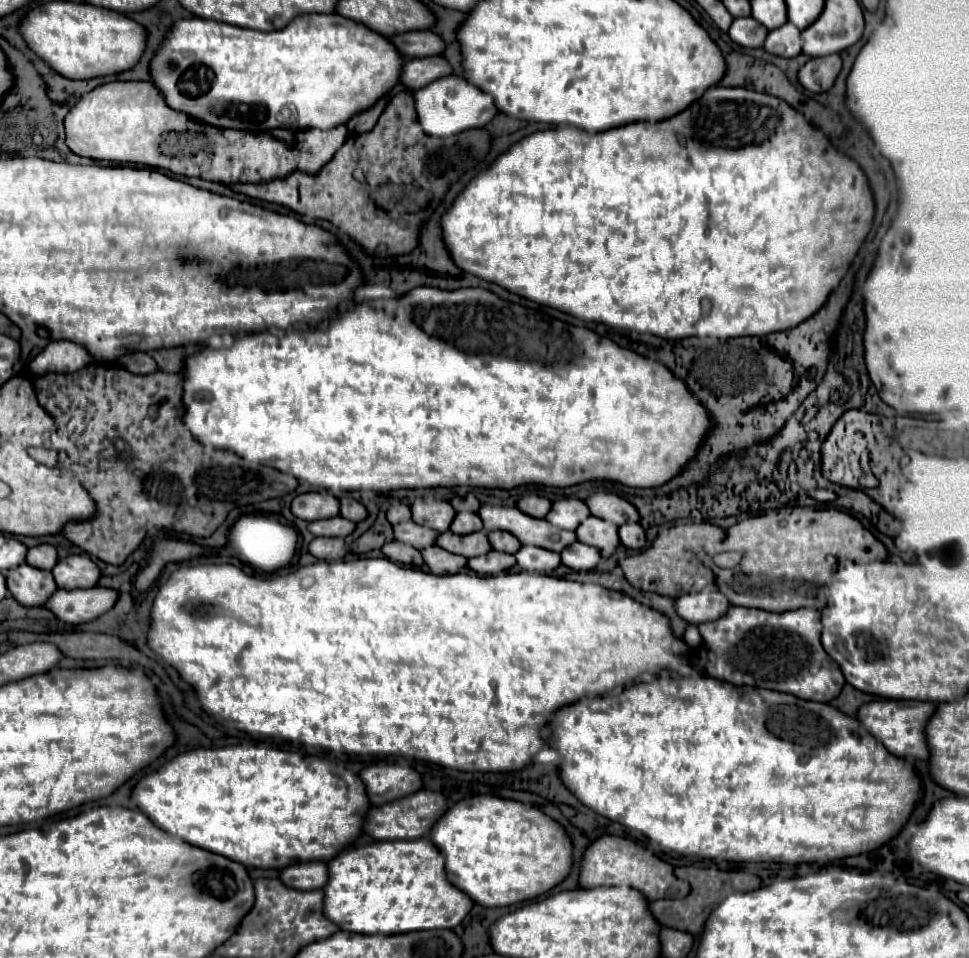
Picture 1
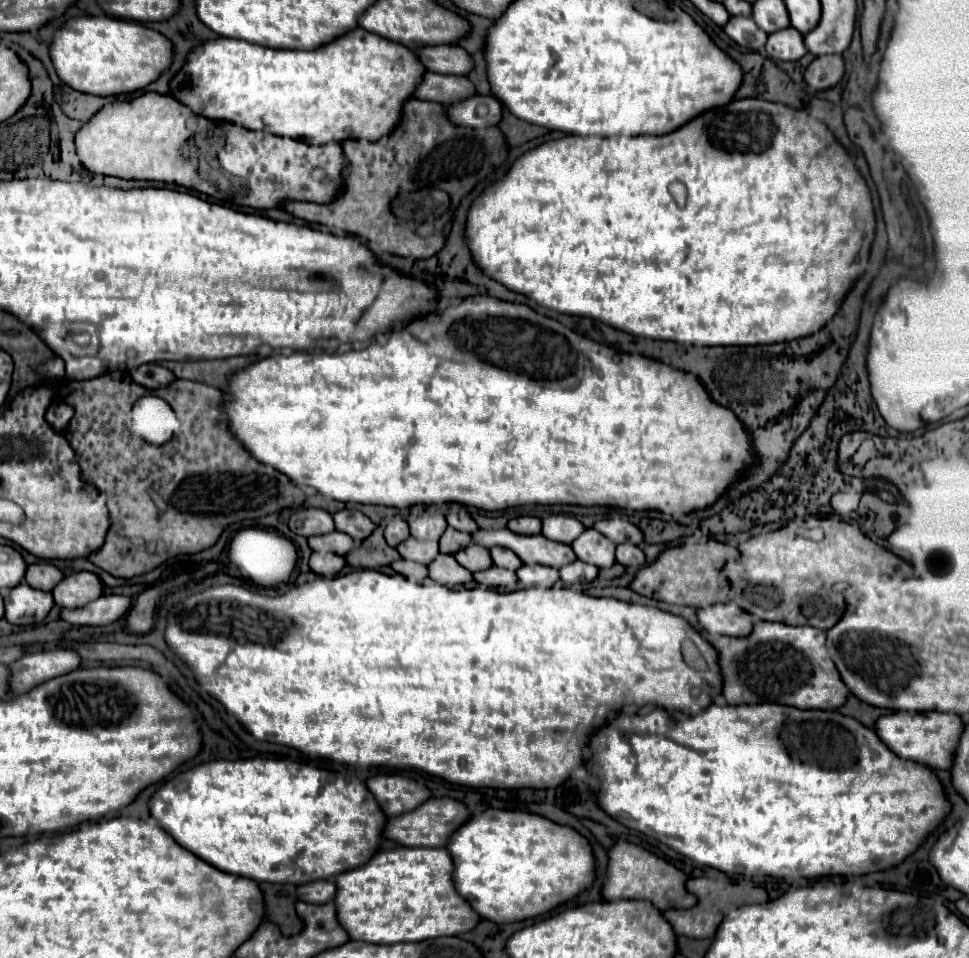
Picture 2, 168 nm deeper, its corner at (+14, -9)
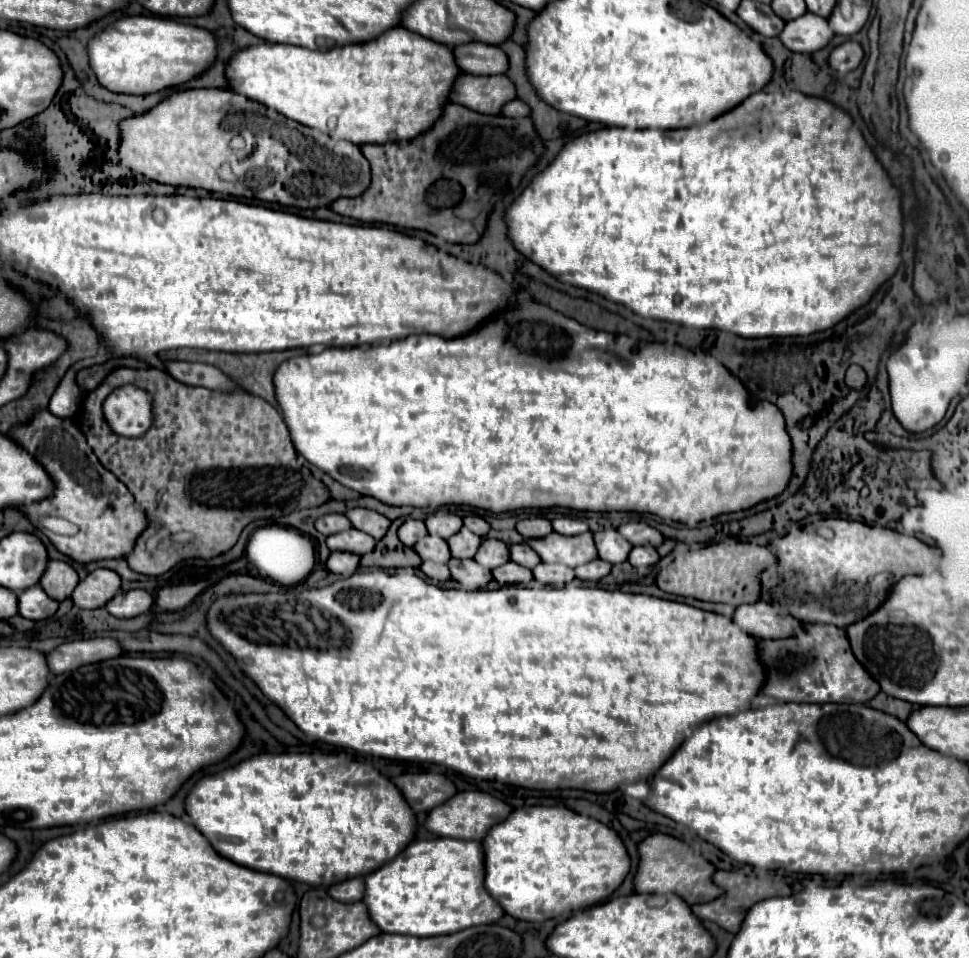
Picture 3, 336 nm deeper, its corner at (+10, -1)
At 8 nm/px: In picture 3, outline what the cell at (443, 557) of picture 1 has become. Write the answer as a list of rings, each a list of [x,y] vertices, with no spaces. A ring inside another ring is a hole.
[[[450,559],[448,569],[452,579],[458,581],[464,589],[482,589],[492,581],[492,573],[474,559]]]

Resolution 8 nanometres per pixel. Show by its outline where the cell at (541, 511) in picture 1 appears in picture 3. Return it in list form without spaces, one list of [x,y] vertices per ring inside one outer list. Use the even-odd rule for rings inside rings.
[[[530,517],[530,519],[524,519],[516,525],[516,531],[524,537],[524,539],[540,539],[540,537],[546,537],[552,533],[552,525],[548,519],[544,517]]]

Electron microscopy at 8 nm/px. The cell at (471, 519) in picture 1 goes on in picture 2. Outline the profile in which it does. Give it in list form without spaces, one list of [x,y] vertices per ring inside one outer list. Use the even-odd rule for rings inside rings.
[[[448,527],[448,529],[444,531],[444,535],[440,537],[440,553],[452,555],[452,553],[456,553],[456,551],[468,547],[470,543],[472,543],[472,537],[470,537],[468,533]]]

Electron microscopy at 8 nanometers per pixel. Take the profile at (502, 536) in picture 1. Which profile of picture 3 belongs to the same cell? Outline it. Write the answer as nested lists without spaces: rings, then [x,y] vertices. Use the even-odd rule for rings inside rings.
[[[528,543],[512,545],[512,547],[510,547],[510,557],[512,557],[512,561],[516,561],[518,565],[528,567],[528,569],[534,569],[534,567],[540,563],[538,553],[536,553]]]

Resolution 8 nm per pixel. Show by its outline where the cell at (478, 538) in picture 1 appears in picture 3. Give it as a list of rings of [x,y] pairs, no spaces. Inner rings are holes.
[[[484,539],[474,559],[486,569],[496,569],[496,567],[510,561],[510,549],[508,549],[508,545],[504,541]]]

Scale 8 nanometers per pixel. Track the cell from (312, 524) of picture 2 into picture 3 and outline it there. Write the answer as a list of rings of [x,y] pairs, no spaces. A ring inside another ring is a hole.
[[[330,513],[330,515],[324,515],[316,521],[316,529],[322,533],[322,535],[332,535],[332,533],[340,533],[340,531],[348,531],[352,529],[352,523],[348,521],[346,515],[336,515],[336,513]]]

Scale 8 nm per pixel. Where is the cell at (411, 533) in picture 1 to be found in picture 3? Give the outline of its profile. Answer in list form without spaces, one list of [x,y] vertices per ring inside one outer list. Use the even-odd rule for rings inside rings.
[[[426,535],[424,539],[420,539],[416,543],[416,553],[424,559],[424,561],[436,561],[436,563],[448,563],[450,561],[450,549],[448,543],[442,537],[432,537]]]

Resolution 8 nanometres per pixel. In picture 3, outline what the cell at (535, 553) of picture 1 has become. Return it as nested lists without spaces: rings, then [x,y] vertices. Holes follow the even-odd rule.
[[[540,563],[532,569],[534,579],[544,583],[544,585],[556,585],[562,587],[566,583],[570,583],[574,577],[574,569],[566,567],[566,565],[554,565],[554,563]]]

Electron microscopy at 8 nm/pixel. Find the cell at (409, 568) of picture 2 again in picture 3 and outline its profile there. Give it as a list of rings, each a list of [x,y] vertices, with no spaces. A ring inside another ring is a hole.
[[[424,561],[422,567],[420,567],[430,581],[450,581],[450,573],[442,567],[442,565],[436,565],[436,563],[430,563],[430,561]]]

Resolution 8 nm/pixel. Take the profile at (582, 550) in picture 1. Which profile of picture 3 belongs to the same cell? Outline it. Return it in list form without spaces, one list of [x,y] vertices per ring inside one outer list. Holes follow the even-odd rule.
[[[596,559],[596,561],[590,561],[586,565],[576,567],[574,571],[576,571],[576,577],[582,581],[600,581],[602,577],[606,577],[610,573],[610,569],[612,569],[610,563]]]

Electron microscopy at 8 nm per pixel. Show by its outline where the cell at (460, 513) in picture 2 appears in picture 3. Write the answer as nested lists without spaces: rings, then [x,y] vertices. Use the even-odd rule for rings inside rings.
[[[478,515],[464,517],[464,527],[470,529],[472,533],[476,533],[478,537],[486,537],[486,533],[490,531],[490,525],[482,517],[478,517]]]

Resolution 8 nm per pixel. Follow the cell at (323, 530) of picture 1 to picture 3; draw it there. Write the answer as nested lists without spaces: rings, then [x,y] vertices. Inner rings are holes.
[[[348,529],[344,533],[330,535],[326,543],[328,543],[330,551],[348,551],[348,553],[356,553],[356,555],[370,553],[372,547],[376,547],[376,539],[358,529]]]

